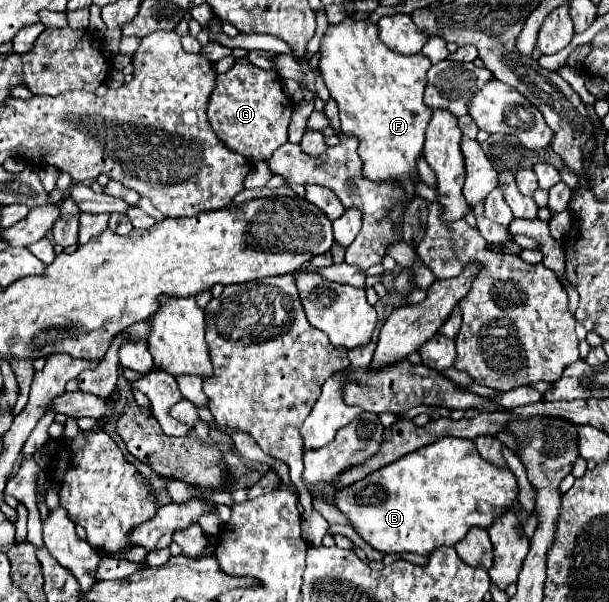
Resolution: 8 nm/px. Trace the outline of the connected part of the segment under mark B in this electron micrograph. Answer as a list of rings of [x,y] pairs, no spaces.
[[[441,438],[409,456],[387,464],[385,468],[365,476],[363,480],[339,490],[335,494],[335,506],[351,520],[355,530],[365,538],[375,550],[389,552],[415,552],[429,556],[435,548],[447,544],[455,546],[469,528],[489,528],[497,516],[513,510],[513,504],[519,496],[519,486],[515,474],[507,466],[497,466],[481,458],[473,440],[461,438]]]

